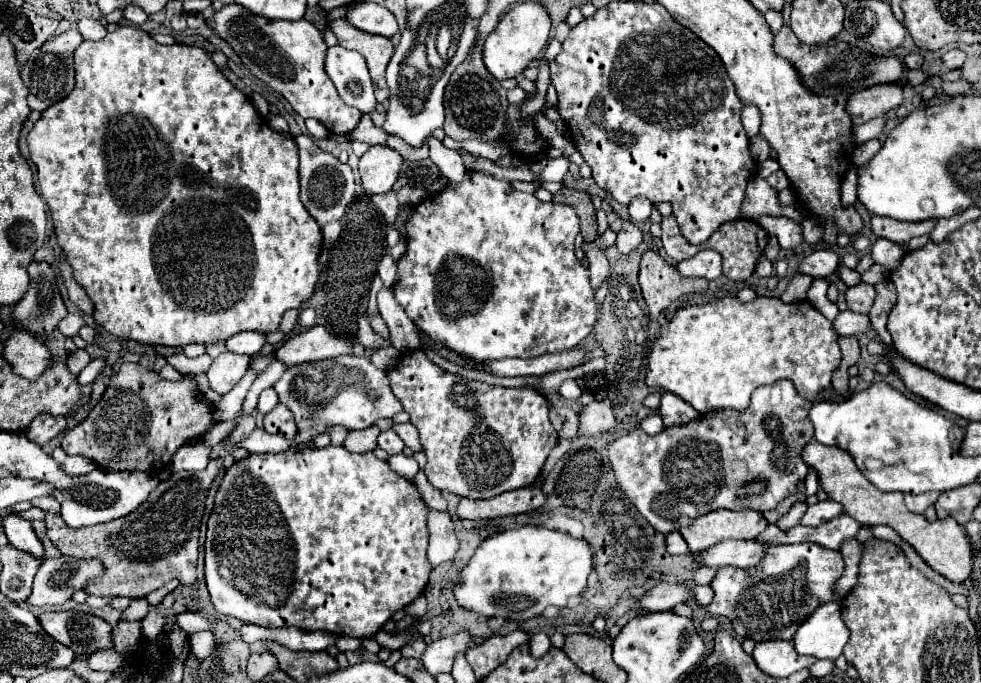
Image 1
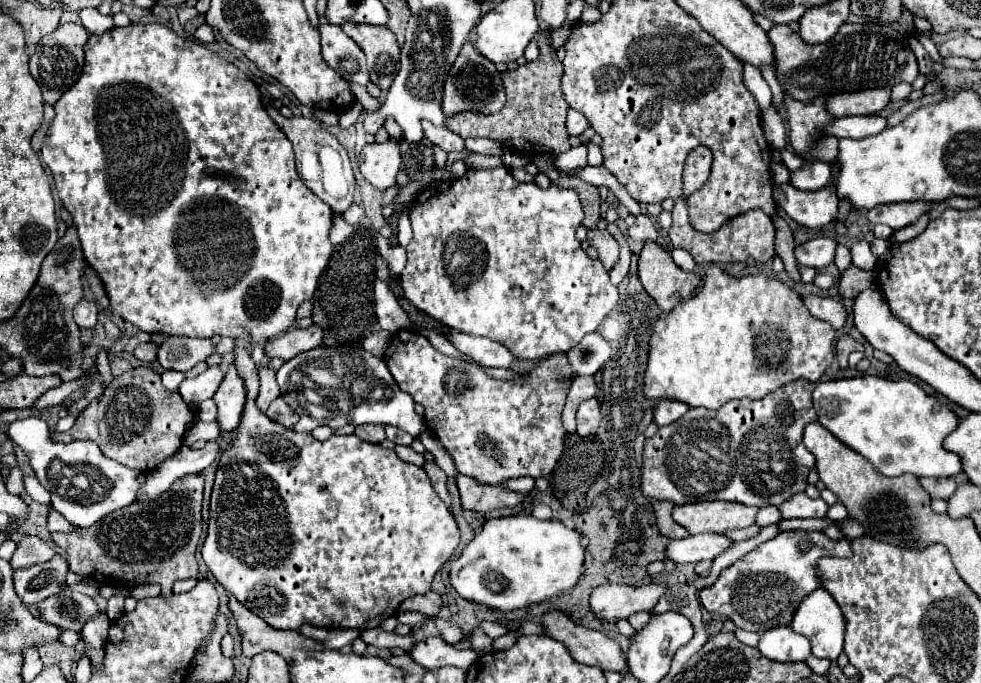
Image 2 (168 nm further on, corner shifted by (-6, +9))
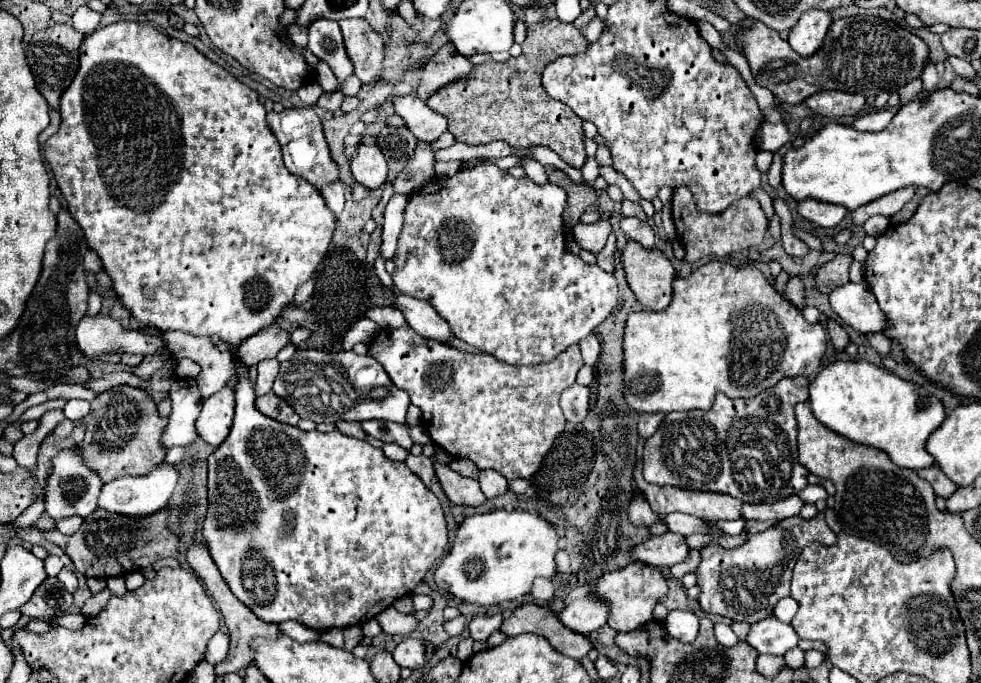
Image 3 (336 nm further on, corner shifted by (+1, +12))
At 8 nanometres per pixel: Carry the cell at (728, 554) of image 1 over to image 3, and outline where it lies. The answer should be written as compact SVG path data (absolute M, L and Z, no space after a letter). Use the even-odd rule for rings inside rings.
M667 531L665 535L651 537L649 541L635 545L631 549L631 559L637 563L653 565L653 567L673 567L689 555L689 547L685 545L685 537Z

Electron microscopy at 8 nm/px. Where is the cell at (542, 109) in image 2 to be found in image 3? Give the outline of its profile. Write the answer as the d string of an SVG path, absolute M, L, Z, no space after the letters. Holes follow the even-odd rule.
M547 19L527 29L527 39L519 57L511 57L505 63L475 65L471 73L459 81L451 81L427 99L427 105L447 117L449 131L455 141L467 145L485 145L491 141L505 141L513 153L523 159L531 147L545 145L555 151L563 161L581 169L587 161L585 133L581 119L563 103L551 99L541 85L543 69L557 57L575 55L587 49L589 41L571 23L559 19Z

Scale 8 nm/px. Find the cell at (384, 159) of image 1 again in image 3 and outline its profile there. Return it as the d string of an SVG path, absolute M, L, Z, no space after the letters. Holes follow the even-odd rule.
M359 145L351 157L351 173L357 183L377 189L385 183L387 161L377 145Z

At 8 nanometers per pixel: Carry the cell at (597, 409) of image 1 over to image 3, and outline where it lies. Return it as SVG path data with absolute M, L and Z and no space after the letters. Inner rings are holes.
M579 383L571 385L561 393L559 405L569 423L581 423L589 413L589 387L583 387Z

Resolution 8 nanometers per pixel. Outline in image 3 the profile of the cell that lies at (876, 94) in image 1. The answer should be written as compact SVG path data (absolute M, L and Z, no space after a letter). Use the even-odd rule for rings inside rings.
M819 91L805 103L813 113L823 117L853 117L865 105L865 97L843 91Z

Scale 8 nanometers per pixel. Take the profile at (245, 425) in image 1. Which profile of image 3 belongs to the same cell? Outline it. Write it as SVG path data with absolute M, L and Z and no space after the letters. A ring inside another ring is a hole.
M267 359L263 363L257 365L257 371L259 371L259 377L257 377L257 395L265 395L271 391L271 385L279 373L279 361L277 359Z

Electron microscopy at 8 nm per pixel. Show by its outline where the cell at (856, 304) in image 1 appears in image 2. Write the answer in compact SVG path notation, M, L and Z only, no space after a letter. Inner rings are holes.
M850 266L842 272L842 280L838 282L838 288L840 288L840 294L842 298L856 298L858 294L862 294L864 290L870 290L876 286L876 280L874 280L874 272L868 272L868 270L862 270L862 268L856 268L856 266Z

